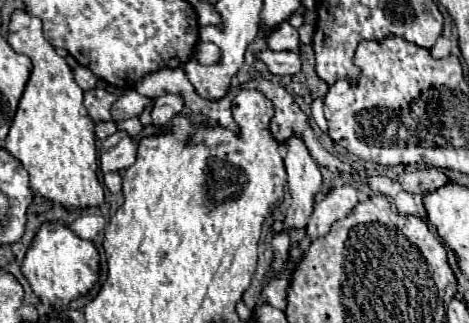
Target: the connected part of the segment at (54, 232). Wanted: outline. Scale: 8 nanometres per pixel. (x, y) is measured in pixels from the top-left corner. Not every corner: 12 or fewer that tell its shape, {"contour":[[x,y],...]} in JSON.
{"contour":[[46,221],[22,261],[44,305],[66,307],[98,281],[92,241]]}

